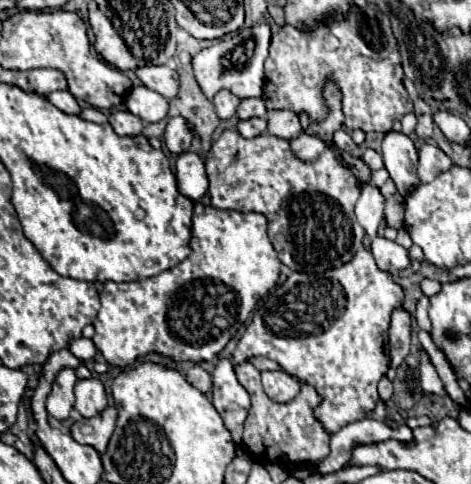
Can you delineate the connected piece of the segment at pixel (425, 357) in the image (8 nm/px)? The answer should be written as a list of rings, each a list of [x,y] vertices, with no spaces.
[[[422,349],[420,351],[420,365],[418,365],[418,371],[420,371],[420,385],[426,393],[432,393],[432,395],[438,395],[438,397],[444,397],[446,391],[444,391],[444,385],[438,377],[438,371],[436,367],[432,365],[430,361],[430,355]]]

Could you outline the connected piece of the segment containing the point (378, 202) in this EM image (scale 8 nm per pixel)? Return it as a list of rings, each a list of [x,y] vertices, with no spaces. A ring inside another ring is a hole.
[[[362,183],[362,197],[356,203],[356,217],[370,239],[378,235],[378,227],[384,219],[384,195],[378,187]]]

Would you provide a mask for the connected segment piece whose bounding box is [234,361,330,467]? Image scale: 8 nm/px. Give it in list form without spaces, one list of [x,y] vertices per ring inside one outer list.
[[[244,361],[236,365],[234,371],[240,385],[244,385],[244,389],[250,393],[250,399],[252,399],[252,407],[244,423],[242,445],[248,449],[254,461],[262,463],[262,457],[266,457],[266,461],[282,461],[286,467],[292,467],[292,465],[300,465],[308,461],[316,463],[328,455],[330,435],[322,429],[322,425],[312,415],[314,407],[320,403],[320,397],[316,389],[312,389],[312,385],[304,383],[300,393],[288,403],[274,403],[264,393],[260,385],[260,371],[252,363]]]

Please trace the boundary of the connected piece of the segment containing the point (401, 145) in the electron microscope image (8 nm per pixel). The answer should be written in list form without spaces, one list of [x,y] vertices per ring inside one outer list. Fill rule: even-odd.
[[[388,131],[382,139],[382,157],[400,195],[408,195],[420,185],[420,179],[416,177],[416,147],[408,135]]]

